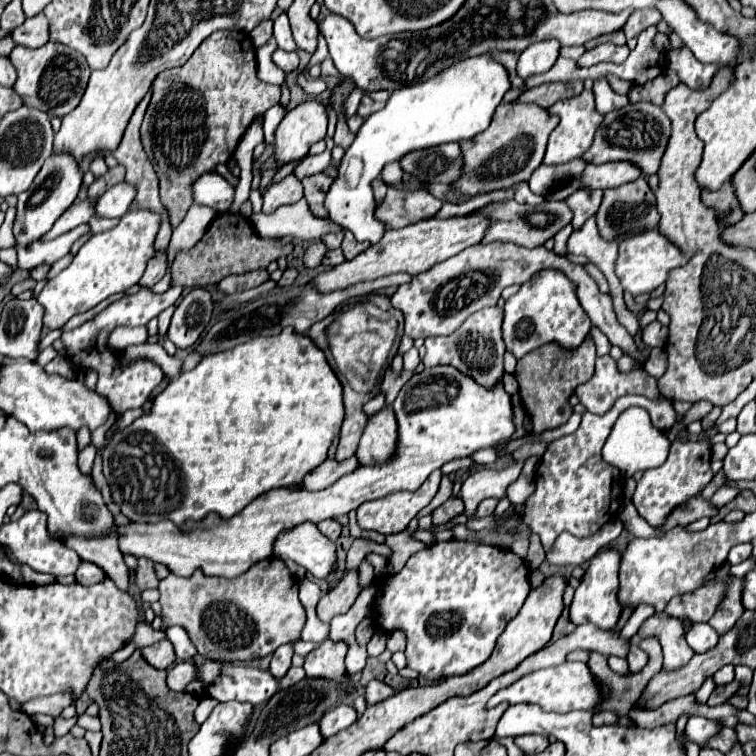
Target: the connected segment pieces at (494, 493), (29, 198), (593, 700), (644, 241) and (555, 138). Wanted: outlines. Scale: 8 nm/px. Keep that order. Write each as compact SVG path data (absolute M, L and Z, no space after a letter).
M517 461L511 467L505 467L503 471L497 469L479 469L475 473L471 473L467 477L467 481L463 483L461 491L457 493L459 499L463 499L465 509L467 509L467 517L473 519L477 505L487 499L487 497L505 497L505 489L509 483L513 483L523 469L525 461Z
M53 153L49 159L45 159L45 167L37 173L37 179L29 187L29 191L19 195L17 203L17 219L15 219L15 237L17 247L29 245L33 239L41 239L53 223L63 215L63 211L75 201L79 187L83 183L83 171L79 163L69 153Z
M561 663L557 667L545 667L545 669L537 669L531 671L529 675L523 675L521 679L517 679L513 685L497 691L489 703L487 709L499 705L499 703L509 703L509 705L517 705L517 703L535 703L541 705L543 711L555 711L555 713L569 713L575 709L583 709L583 711L593 711L595 705L601 701L601 687L597 685L597 681L593 679L589 667L585 663Z
M649 229L629 239L623 239L619 243L615 273L625 291L629 291L631 295L641 295L641 293L651 293L653 289L657 289L661 283L667 281L667 275L671 269L685 265L689 259L691 255L681 253L681 249L673 245L669 239L665 239L665 235L661 235L657 229Z
M583 91L581 95L577 97L571 97L571 99L563 99L563 101L557 101L551 109L549 109L551 115L557 115L561 121L559 125L553 129L551 137L549 137L549 145L547 145L547 153L545 153L545 159L543 163L545 165L559 165L559 163L567 163L575 157L581 157L591 141L593 141L593 133L595 129L599 127L601 123L601 117L595 109L595 99L593 99L593 91Z

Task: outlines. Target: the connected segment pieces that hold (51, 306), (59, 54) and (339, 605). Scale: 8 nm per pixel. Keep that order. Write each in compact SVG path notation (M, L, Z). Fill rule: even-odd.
M131 209L127 211L117 227L91 235L91 239L79 249L75 259L67 269L63 269L53 281L47 281L39 293L39 303L45 309L43 323L49 329L61 329L73 315L85 313L99 305L103 299L139 283L147 261L155 255L155 235L159 231L161 215L149 209Z
M49 41L47 45L43 45L39 49L29 49L29 47L17 45L9 59L19 75L13 89L17 91L17 95L23 99L23 103L27 107L35 107L39 111L45 111L47 115L63 117L79 105L79 101L85 93L89 75L91 75L91 69L79 51L75 51L63 43ZM43 75L45 75L45 89L41 89Z
M353 569L337 585L337 589L333 589L331 593L321 597L321 601L319 601L319 619L329 623L335 615L347 613L351 609L351 605L355 603L359 593L361 593L359 575L357 575L357 569Z

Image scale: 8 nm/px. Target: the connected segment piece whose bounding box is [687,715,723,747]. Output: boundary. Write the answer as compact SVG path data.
M693 715L687 721L687 735L689 735L689 739L699 743L701 747L711 735L717 734L722 728L723 726L720 723L709 721L709 719L699 717L699 715Z

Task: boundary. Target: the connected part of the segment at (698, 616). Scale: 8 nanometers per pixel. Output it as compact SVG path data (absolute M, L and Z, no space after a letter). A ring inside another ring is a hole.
M725 563L723 567L717 569L717 579L697 587L697 591L691 591L689 595L681 595L681 599L673 599L669 607L665 607L663 615L675 617L679 621L687 623L707 623L715 609L719 607L723 595L725 595L725 581L729 577L729 565Z

